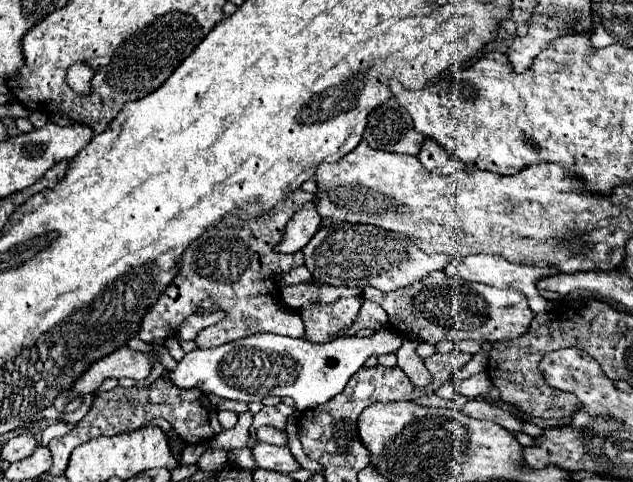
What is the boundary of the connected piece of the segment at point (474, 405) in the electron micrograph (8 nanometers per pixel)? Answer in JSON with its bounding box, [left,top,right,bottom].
[462,398,522,432]

